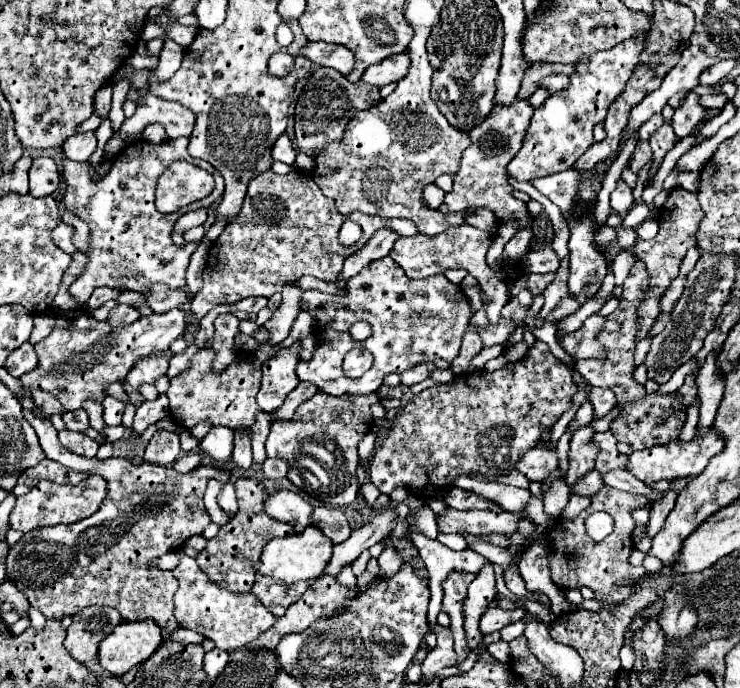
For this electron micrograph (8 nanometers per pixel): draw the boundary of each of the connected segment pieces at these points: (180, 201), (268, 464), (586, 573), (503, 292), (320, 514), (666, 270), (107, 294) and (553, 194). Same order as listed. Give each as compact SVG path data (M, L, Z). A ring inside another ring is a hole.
M176 161L166 167L156 183L156 209L174 213L194 201L208 197L214 189L214 179L208 171L188 161Z
M266 459L264 465L262 465L262 471L264 471L264 477L268 477L272 481L278 481L278 479L286 477L288 465L282 459Z
M602 487L596 495L592 495L592 503L588 509L580 511L574 519L562 517L558 521L560 529L554 527L542 535L544 547L548 549L548 567L552 583L562 589L590 587L596 595L594 599L604 603L606 607L620 603L624 597L628 597L632 587L616 587L616 579L640 579L646 573L644 567L632 567L628 563L628 555L634 549L632 531L636 525L630 513L638 507L644 507L646 503L648 499L644 495L632 495L626 491L616 491L612 487ZM594 511L606 511L614 519L614 531L600 543L592 541L584 531L584 519Z
M450 227L446 233L440 233L434 237L422 235L422 233L414 235L414 237L400 237L394 243L390 257L404 269L404 273L410 279L424 279L424 277L430 277L436 273L444 273L446 269L458 269L458 267L466 269L470 275L474 275L478 279L478 285L486 291L486 295L490 299L486 313L488 313L490 323L496 323L500 317L500 311L508 303L510 295L508 295L508 287L502 281L500 273L486 265L486 253L488 253L490 245L492 245L492 235L488 235L488 231L476 231L476 227Z
M316 507L314 509L314 523L322 529L322 533L328 539L332 539L334 545L338 545L350 537L350 525L340 509Z
M676 187L672 193L668 193L668 199L664 203L664 207L660 209L660 231L654 239L650 241L636 241L634 245L634 255L636 259L640 259L646 269L648 269L648 277L650 277L650 287L648 287L648 293L642 301L642 305L638 307L638 333L636 333L636 341L644 339L650 331L650 327L654 325L656 317L660 315L660 299L664 295L664 291L668 289L668 285L676 279L678 275L678 269L680 269L680 263L686 255L686 251L690 247L696 245L696 231L698 231L698 225L704 217L704 211L696 199L696 193L690 193L682 187Z
M98 287L98 289L92 293L92 297L90 297L86 303L88 303L88 307L90 307L90 309L96 309L96 307L100 307L100 305L102 305L102 303L106 303L106 301L116 299L118 295L120 295L120 291L116 291L116 289Z
M568 169L568 171L548 175L542 177L542 179L532 179L530 183L544 197L548 197L554 205L558 205L560 211L570 213L570 209L574 205L574 199L576 199L576 187L584 179L590 179L590 175L588 173L576 173L576 171Z

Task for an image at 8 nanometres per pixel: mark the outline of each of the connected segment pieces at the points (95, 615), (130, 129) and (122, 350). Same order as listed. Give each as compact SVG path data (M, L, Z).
M90 605L72 617L72 625L68 627L64 647L72 655L72 659L88 663L96 657L98 643L108 637L114 627L122 621L124 619L116 609Z
M134 69L132 73L126 73L126 77L128 77L128 83L130 83L130 89L132 89L132 87L140 87L140 103L142 103L142 105L138 105L136 113L134 113L131 118L127 118L126 121L124 121L120 133L108 141L108 145L106 145L106 153L112 153L112 155L120 153L120 149L126 145L126 139L132 139L139 136L144 130L144 127L150 125L150 123L160 123L160 125L166 129L168 137L172 137L172 139L176 139L176 137L190 137L190 135L192 135L196 115L194 115L192 111L188 111L186 107L180 107L178 103L164 101L164 99L160 99L160 97L156 97L156 95L152 95L150 91L147 91L149 71L145 69Z
M74 309L58 313L56 323L54 331L36 343L40 367L24 375L20 381L24 389L42 389L56 395L64 411L74 411L82 407L84 399L102 401L106 397L104 387L122 381L138 359L150 353L164 353L170 343L184 333L184 311L170 309L168 313L140 317L132 325L110 327L106 321L92 319L88 311Z

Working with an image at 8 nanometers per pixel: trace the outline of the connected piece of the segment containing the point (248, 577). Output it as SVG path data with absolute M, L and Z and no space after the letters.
M242 477L236 479L234 487L236 487L236 497L238 497L240 511L224 527L220 527L218 535L208 541L206 549L198 555L196 561L204 571L212 571L214 581L220 583L220 587L224 587L228 591L248 593L252 589L254 581L256 581L254 565L260 559L264 545L268 541L276 539L276 537L286 537L294 531L292 531L292 527L288 527L288 523L280 523L264 511L264 501L266 501L268 493L266 493L262 483L258 484L256 478Z

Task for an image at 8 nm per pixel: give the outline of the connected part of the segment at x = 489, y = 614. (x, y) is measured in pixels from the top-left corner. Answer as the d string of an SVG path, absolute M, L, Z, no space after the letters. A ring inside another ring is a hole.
M490 607L486 611L486 615L480 619L480 633L482 635L490 635L494 631L500 631L502 627L516 623L524 617L524 611L516 609L516 611L504 611L500 607Z

